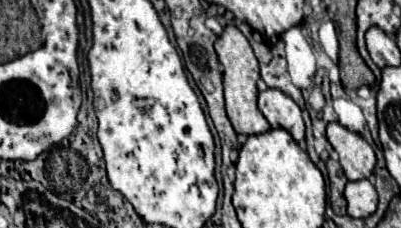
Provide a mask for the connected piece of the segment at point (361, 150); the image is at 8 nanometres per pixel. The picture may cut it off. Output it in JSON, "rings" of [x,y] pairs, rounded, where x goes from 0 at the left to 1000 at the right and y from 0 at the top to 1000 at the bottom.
{"rings":[[[820,539],[815,610],[845,680],[845,715],[870,794],[915,785],[935,741],[935,662],[930,645],[895,592],[860,566],[845,539]]]}

